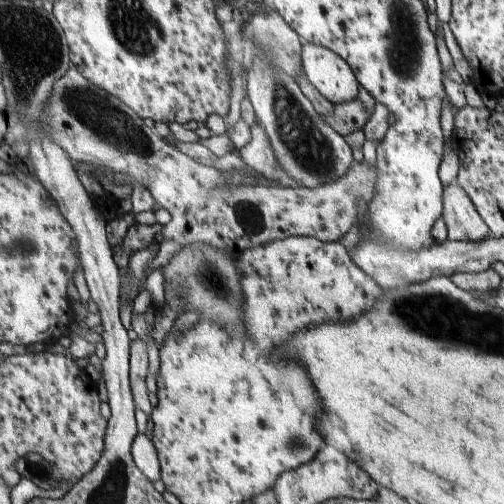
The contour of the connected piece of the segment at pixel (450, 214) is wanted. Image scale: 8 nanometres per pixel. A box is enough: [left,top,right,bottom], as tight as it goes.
[441,181,490,242]

